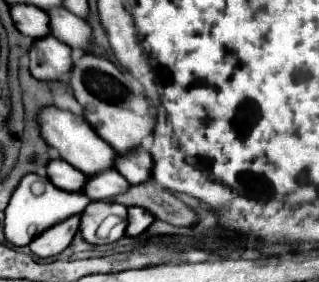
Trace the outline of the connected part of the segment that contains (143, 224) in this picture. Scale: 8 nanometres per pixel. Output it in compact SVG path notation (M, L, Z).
M131 208L129 210L129 226L127 226L127 236L139 236L143 234L151 224L155 216L143 208Z

